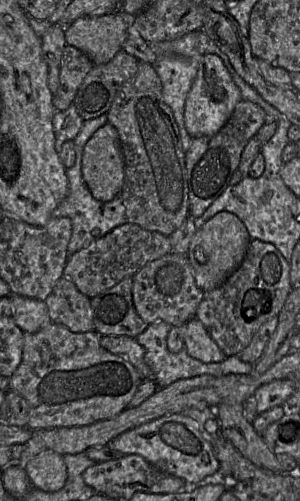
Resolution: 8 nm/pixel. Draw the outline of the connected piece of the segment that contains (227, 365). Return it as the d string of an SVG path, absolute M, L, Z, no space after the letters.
M157 321L149 324L144 332L135 337L136 341L144 348L144 360L154 374L154 381L158 388L164 388L182 379L188 379L204 374L212 376L225 376L229 374L249 374L253 365L243 362L239 354L226 357L221 362L203 363L191 357L185 348L178 353L171 353L167 348L167 336L172 326L164 321Z

